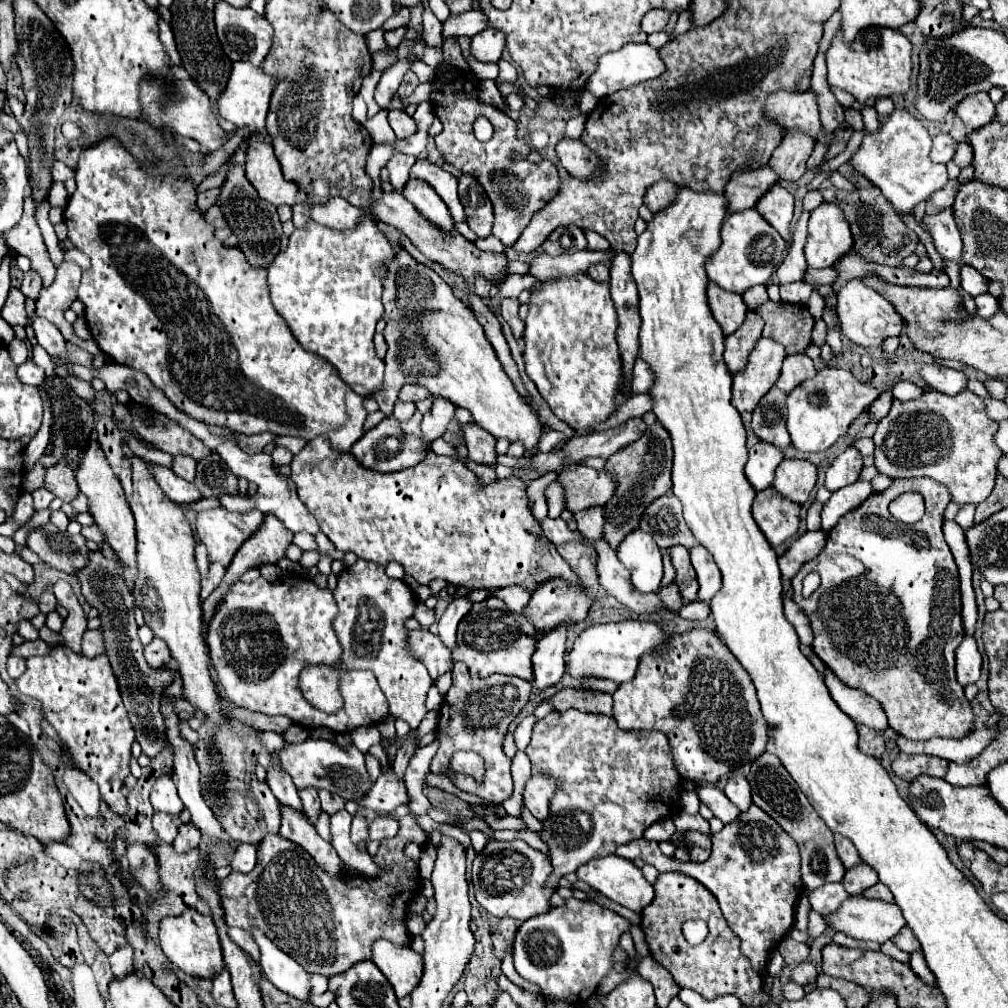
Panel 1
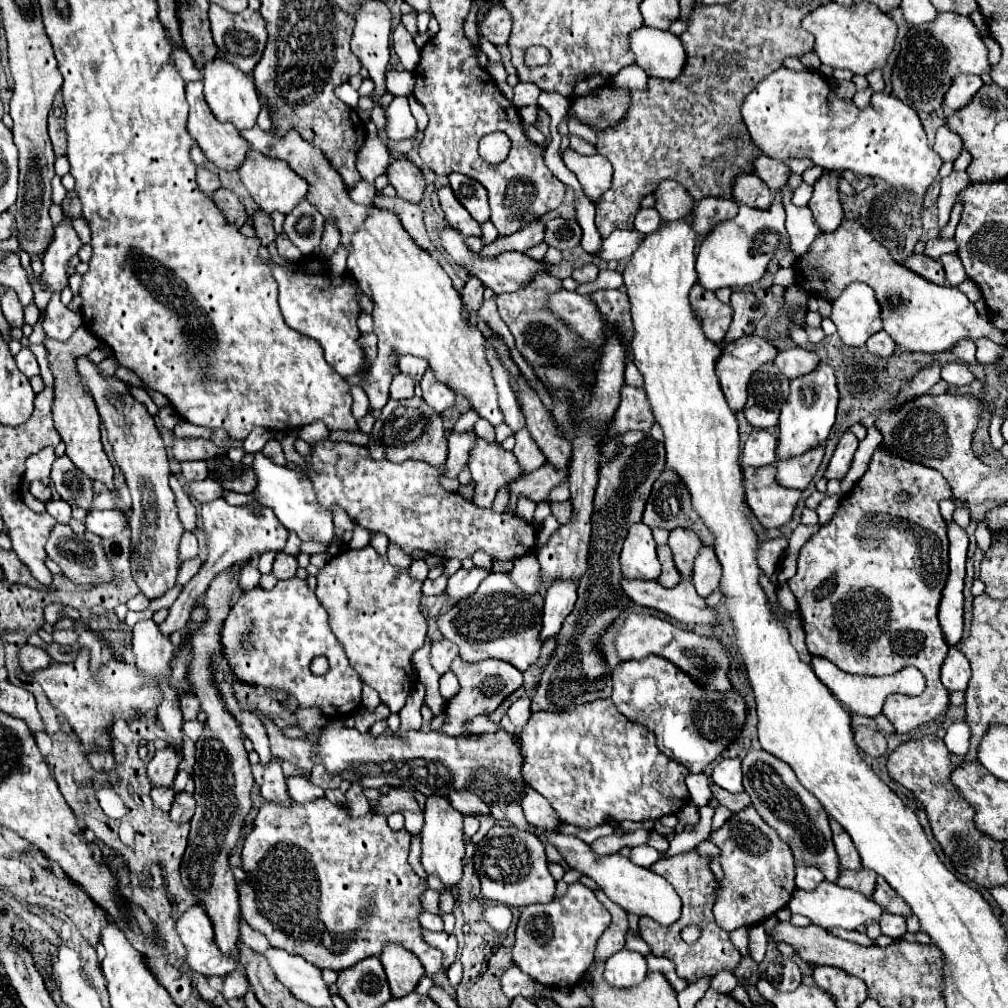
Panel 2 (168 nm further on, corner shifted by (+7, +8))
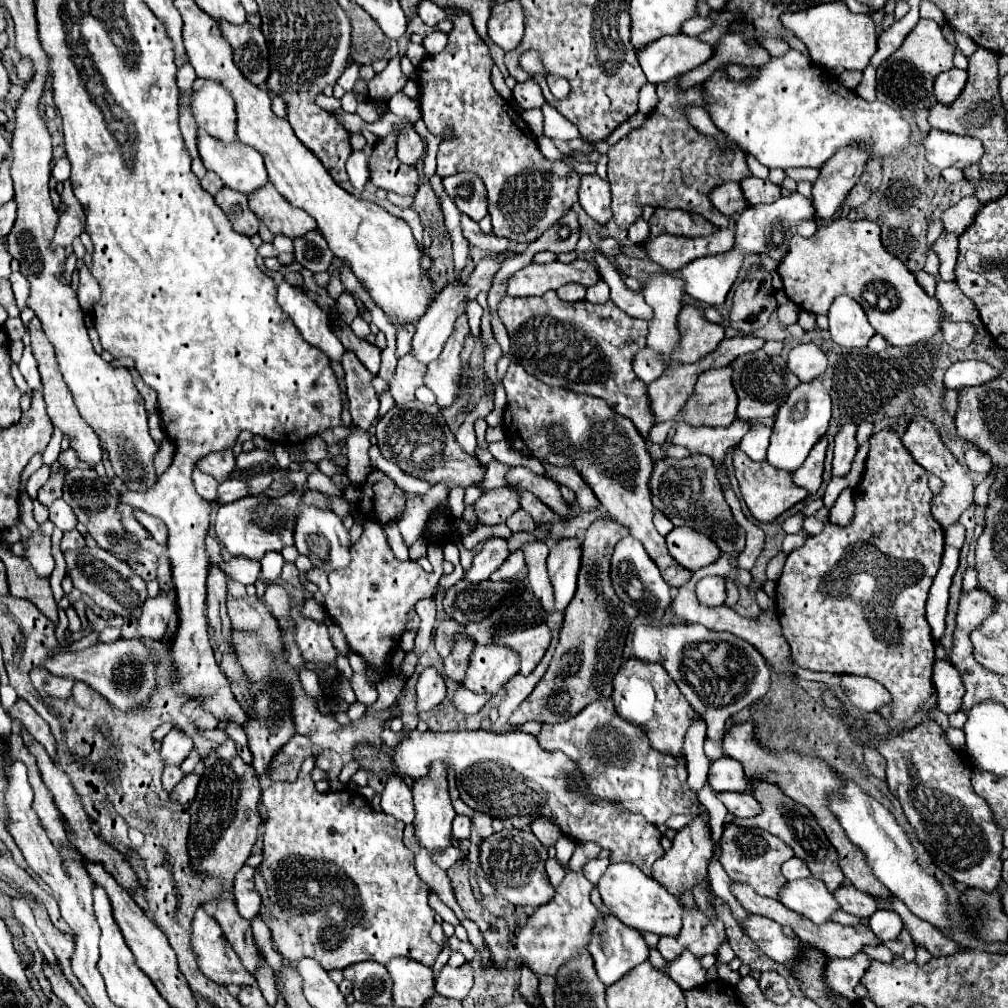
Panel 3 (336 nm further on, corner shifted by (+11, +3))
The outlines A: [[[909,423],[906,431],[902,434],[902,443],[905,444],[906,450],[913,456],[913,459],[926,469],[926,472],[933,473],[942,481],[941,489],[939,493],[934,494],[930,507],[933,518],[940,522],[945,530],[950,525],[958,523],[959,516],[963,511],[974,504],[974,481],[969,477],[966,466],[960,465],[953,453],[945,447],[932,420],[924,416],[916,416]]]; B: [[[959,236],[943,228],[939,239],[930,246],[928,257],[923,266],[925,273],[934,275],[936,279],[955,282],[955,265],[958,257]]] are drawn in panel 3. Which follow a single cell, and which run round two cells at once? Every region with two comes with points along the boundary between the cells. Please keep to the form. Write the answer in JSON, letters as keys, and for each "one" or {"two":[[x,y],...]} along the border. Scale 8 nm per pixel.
{"A":"one","B":{"two":[[932,249],[939,261],[939,278]]}}

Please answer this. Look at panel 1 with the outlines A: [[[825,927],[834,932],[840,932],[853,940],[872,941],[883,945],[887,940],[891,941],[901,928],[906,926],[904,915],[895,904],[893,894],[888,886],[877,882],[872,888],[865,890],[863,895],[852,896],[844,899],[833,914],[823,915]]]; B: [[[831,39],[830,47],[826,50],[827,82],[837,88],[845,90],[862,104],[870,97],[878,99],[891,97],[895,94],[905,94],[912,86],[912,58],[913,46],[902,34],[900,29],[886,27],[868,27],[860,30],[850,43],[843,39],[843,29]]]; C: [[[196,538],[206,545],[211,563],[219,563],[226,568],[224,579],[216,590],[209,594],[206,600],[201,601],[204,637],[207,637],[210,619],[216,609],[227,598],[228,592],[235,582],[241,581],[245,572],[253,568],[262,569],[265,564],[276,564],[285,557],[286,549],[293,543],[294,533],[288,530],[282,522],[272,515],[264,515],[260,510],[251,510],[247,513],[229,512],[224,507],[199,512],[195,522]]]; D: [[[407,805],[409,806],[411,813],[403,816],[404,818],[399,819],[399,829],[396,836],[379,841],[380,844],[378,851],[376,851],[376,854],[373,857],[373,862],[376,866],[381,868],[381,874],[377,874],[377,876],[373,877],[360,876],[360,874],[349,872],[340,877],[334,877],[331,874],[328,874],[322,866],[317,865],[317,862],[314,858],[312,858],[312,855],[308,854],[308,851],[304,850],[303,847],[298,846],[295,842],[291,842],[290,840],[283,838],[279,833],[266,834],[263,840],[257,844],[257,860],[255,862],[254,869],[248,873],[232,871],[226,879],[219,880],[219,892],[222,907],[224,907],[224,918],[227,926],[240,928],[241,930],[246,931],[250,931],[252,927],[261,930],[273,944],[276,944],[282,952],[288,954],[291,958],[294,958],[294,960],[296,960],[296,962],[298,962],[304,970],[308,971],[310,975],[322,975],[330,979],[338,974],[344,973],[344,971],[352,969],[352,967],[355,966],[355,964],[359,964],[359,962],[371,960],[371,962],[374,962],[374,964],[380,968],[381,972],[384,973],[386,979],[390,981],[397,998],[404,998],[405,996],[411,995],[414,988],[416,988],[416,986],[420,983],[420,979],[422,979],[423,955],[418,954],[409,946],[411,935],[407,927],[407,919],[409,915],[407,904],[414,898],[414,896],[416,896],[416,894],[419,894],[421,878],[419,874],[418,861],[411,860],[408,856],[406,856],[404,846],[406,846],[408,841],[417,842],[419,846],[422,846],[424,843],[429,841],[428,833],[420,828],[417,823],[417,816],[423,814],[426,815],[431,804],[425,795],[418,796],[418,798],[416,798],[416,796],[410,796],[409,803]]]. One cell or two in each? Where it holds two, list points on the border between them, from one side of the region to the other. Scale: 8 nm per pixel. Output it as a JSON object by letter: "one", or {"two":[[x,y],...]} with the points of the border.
{"A":{"two":[[862,895],[878,899],[894,903]]},"B":"one","C":{"two":[[265,515],[262,524],[237,550],[227,568]]},"D":{"two":[[408,946],[394,943],[388,939],[378,939],[371,946],[371,959]]}}

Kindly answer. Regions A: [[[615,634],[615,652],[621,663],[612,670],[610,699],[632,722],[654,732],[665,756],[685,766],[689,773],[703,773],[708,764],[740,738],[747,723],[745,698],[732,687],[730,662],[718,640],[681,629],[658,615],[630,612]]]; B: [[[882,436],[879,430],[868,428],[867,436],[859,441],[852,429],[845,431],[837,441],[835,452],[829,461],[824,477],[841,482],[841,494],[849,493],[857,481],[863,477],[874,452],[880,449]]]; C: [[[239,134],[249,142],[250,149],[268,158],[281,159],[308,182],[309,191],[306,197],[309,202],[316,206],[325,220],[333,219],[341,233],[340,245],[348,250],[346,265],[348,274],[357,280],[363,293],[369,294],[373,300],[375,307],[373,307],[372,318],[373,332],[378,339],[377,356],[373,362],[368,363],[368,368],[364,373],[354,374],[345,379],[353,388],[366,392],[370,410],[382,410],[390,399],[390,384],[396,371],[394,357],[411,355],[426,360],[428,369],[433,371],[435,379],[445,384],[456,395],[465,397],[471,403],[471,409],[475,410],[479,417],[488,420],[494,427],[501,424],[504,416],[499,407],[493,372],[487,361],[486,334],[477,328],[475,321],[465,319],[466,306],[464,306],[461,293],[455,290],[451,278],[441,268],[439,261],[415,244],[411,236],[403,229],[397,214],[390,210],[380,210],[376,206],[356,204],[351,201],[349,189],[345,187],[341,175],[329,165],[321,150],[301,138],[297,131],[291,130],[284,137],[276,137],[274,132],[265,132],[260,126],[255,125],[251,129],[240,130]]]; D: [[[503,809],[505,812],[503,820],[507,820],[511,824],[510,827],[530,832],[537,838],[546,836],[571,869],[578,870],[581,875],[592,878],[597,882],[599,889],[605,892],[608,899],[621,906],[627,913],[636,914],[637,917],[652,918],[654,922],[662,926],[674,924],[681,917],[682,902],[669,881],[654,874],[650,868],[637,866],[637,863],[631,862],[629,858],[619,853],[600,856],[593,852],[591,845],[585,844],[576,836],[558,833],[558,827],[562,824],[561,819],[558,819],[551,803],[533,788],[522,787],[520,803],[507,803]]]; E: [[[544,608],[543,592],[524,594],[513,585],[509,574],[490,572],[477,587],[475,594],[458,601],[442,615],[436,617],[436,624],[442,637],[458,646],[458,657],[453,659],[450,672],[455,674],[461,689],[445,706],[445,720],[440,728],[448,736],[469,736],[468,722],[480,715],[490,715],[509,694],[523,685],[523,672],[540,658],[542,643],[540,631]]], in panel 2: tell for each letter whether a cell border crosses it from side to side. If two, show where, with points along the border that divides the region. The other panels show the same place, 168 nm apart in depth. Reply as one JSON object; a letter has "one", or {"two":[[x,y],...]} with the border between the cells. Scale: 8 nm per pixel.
{"A":{"two":[[621,663],[656,654],[677,665],[703,686],[718,690],[732,687]]},"B":{"two":[[860,441],[854,452],[852,462],[842,479]]},"C":"one","D":{"two":[[520,802],[524,817],[530,824],[557,831]]},"E":{"two":[[458,657],[469,662],[487,658],[500,659],[511,663],[522,672]]}}

